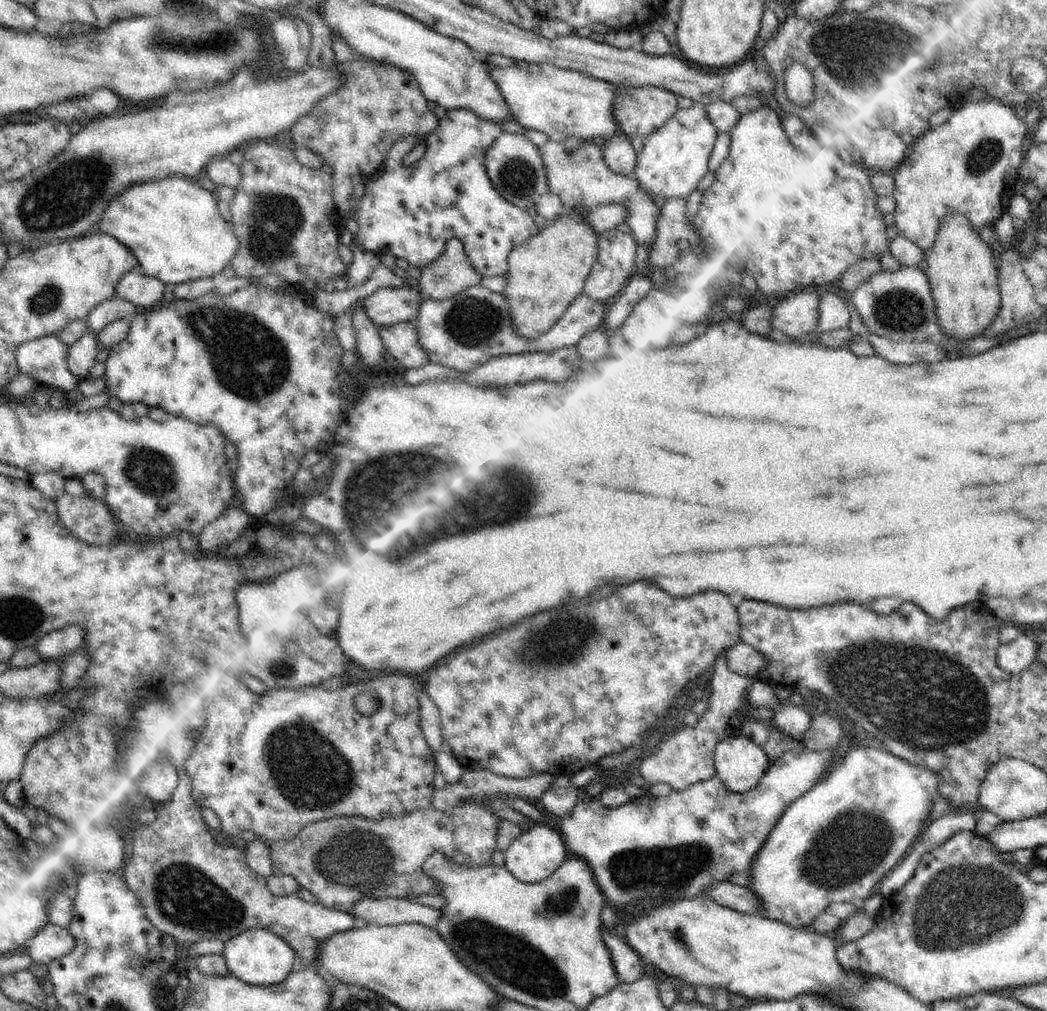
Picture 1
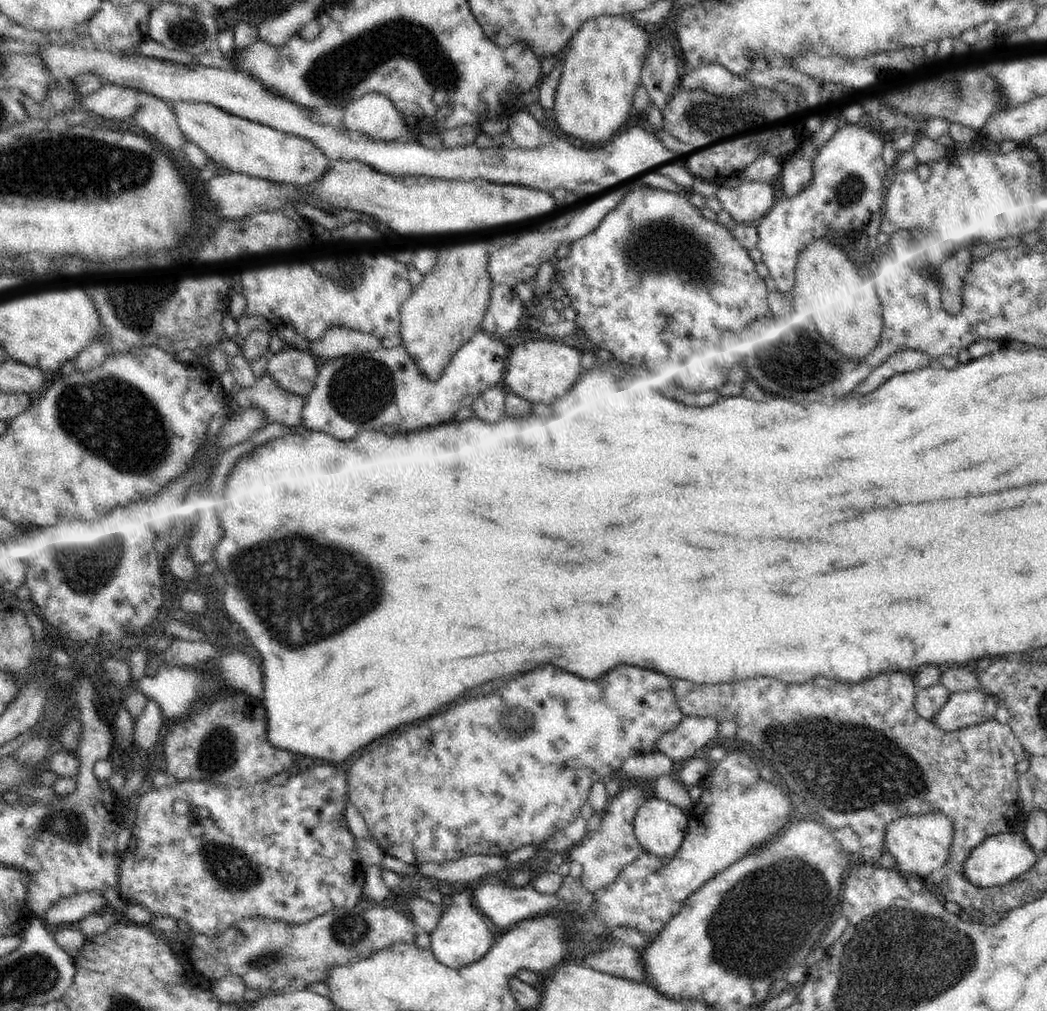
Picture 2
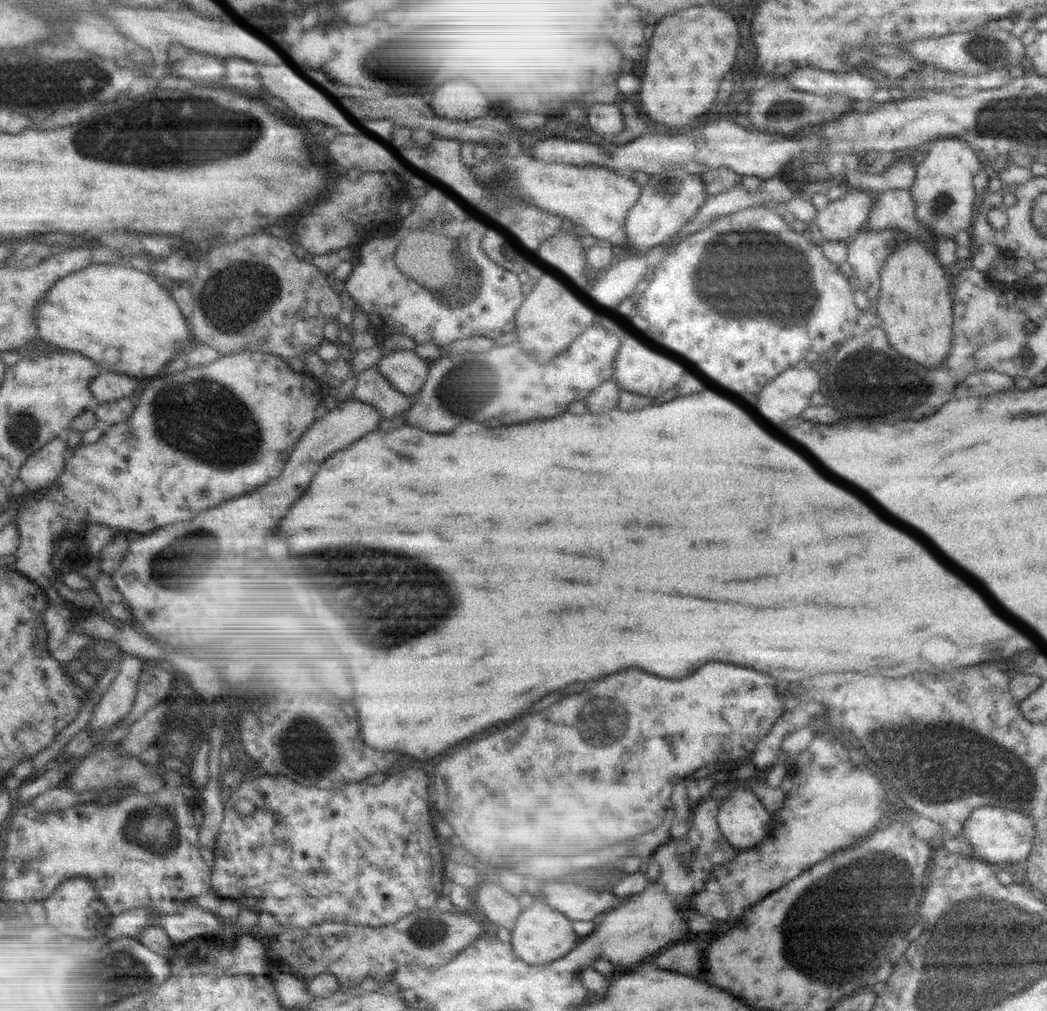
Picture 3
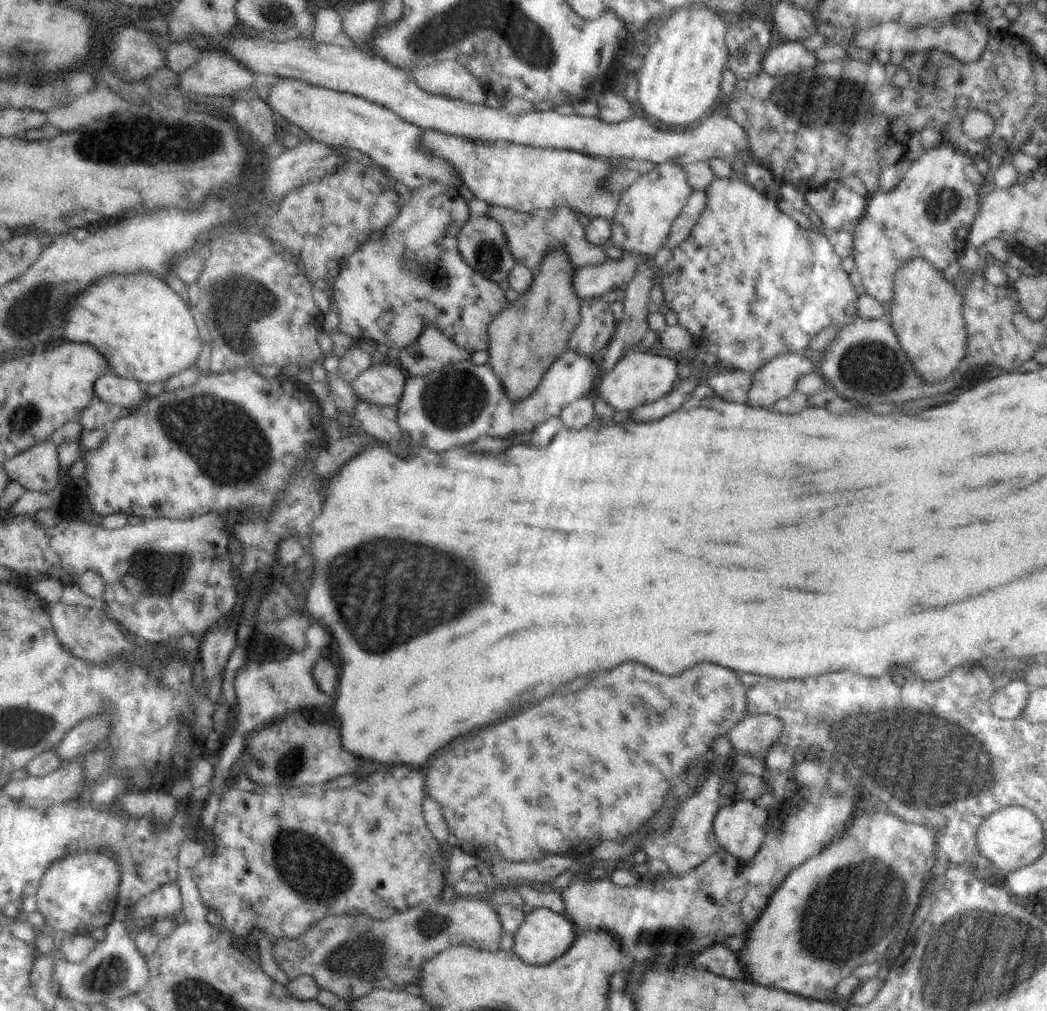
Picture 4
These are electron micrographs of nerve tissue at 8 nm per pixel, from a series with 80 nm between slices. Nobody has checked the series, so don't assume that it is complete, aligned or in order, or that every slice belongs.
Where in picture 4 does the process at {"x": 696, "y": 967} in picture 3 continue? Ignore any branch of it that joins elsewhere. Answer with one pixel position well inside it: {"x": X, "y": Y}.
{"x": 717, "y": 959}

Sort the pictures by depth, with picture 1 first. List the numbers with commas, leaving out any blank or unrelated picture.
1, 4, 2, 3

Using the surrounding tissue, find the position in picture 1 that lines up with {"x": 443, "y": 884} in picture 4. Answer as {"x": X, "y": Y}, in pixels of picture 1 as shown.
{"x": 438, "y": 794}

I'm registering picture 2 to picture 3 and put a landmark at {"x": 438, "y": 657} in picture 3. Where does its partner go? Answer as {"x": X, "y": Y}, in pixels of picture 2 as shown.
{"x": 353, "y": 656}

